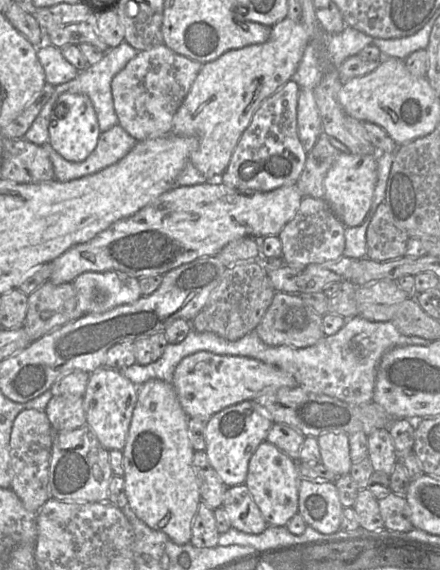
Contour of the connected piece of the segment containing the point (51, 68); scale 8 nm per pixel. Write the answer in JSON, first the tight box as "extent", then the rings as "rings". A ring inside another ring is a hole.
{"extent":[37,45,79,86],"rings":[[[49,45],[37,47],[37,57],[44,69],[46,82],[53,86],[74,79],[79,70],[62,55],[61,48]]]}

